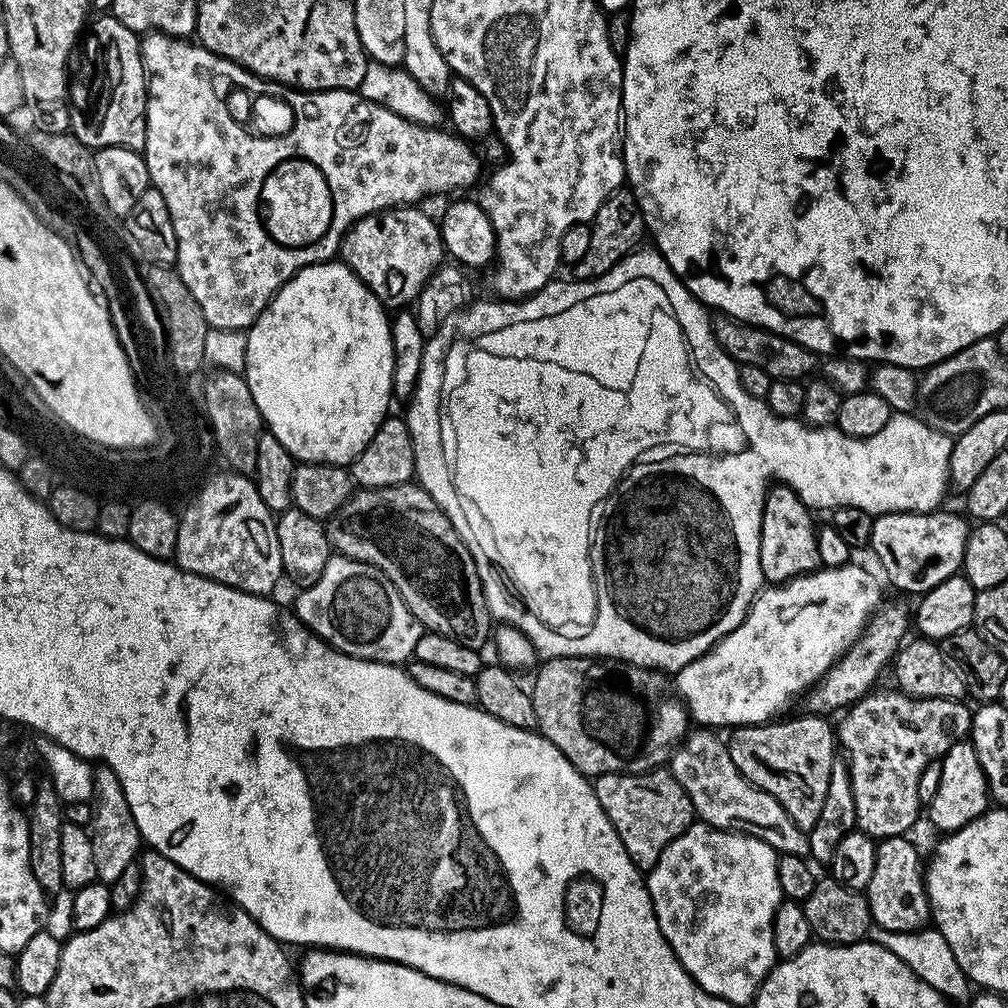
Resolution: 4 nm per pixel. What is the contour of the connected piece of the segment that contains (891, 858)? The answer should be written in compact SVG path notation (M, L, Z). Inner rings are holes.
M907 835L888 836L876 845L874 874L866 889L872 923L891 932L918 932L929 923L932 907L924 885L925 865Z

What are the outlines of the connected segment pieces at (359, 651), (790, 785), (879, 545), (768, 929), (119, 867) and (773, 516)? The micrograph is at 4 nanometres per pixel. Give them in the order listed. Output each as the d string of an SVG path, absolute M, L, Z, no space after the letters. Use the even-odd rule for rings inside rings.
M339 554L329 555L322 578L299 595L294 607L297 618L331 648L359 660L403 665L413 659L414 646L426 630L410 614L406 602L402 602L402 594L398 594L394 582L382 570Z
M807 715L763 726L741 726L727 737L726 743L734 766L743 776L773 796L796 825L810 830L818 822L818 814L822 814L822 802L826 802L830 770L838 758L838 736L823 715Z
M944 511L882 512L873 519L870 551L876 556L884 555L880 568L898 591L929 592L938 582L946 582L946 578L963 569L970 524L963 515Z
M694 822L678 838L674 838L674 842L670 842L670 846L666 846L666 850L662 850L662 858L658 858L658 862L646 876L648 893L652 899L654 914L658 918L658 926L662 930L666 942L679 958L681 966L696 979L698 986L702 986L704 992L722 998L734 1006L751 1005L756 999L756 992L762 986L762 982L772 973L772 969L778 963L774 946L774 914L782 899L778 886L779 861L780 856L771 846L758 838L747 836L745 832L728 832L724 828L714 828L710 824Z
M103 766L95 769L94 790L90 803L92 805L90 835L94 846L96 880L110 886L125 873L126 866L137 863L142 852L140 831L134 822L134 814L130 814L130 802L126 802L122 782L118 782L118 774L114 774L114 770Z
M781 483L769 487L760 527L760 565L769 585L784 584L796 576L816 571L820 564L818 524L812 521L811 515L808 505L803 504L794 489Z

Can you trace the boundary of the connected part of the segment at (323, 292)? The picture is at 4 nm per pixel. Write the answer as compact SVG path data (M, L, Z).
M325 262L322 264L311 264L308 268L297 272L295 276L291 276L280 289L276 291L270 303L264 308L264 312L252 324L251 328L247 329L248 341L246 342L246 362L244 363L244 371L242 373L244 379L247 380L250 388L250 393L253 394L254 402L257 403L257 408L260 411L263 423L266 425L267 431L274 434L274 438L278 438L278 442L282 442L282 446L286 446L286 450L292 455L293 461L303 462L305 464L334 464L337 466L351 465L352 461L358 458L358 454L362 454L362 450L366 450L366 446L370 442L370 438L374 438L374 434L378 430L378 426L384 421L385 416L389 415L390 408L388 403L393 403L394 397L392 394L392 371L394 370L394 350L392 349L392 326L390 316L385 305L381 304L380 299L362 283L358 277L352 273L351 268L343 262Z

